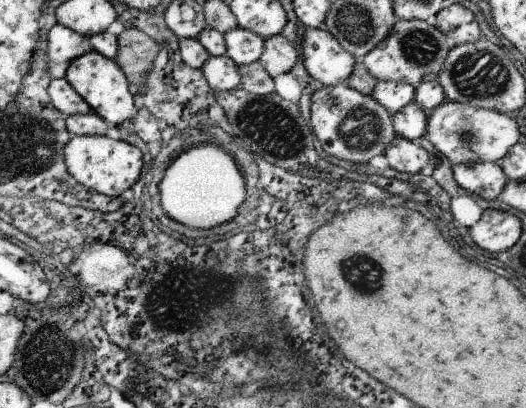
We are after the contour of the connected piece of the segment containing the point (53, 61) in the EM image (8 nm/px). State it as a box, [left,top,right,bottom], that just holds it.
[47,25,92,78]

